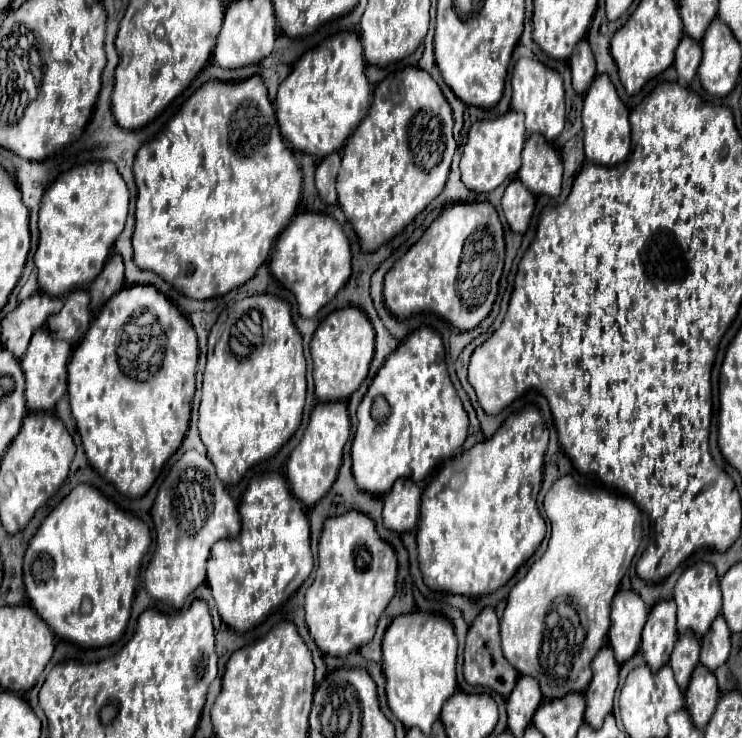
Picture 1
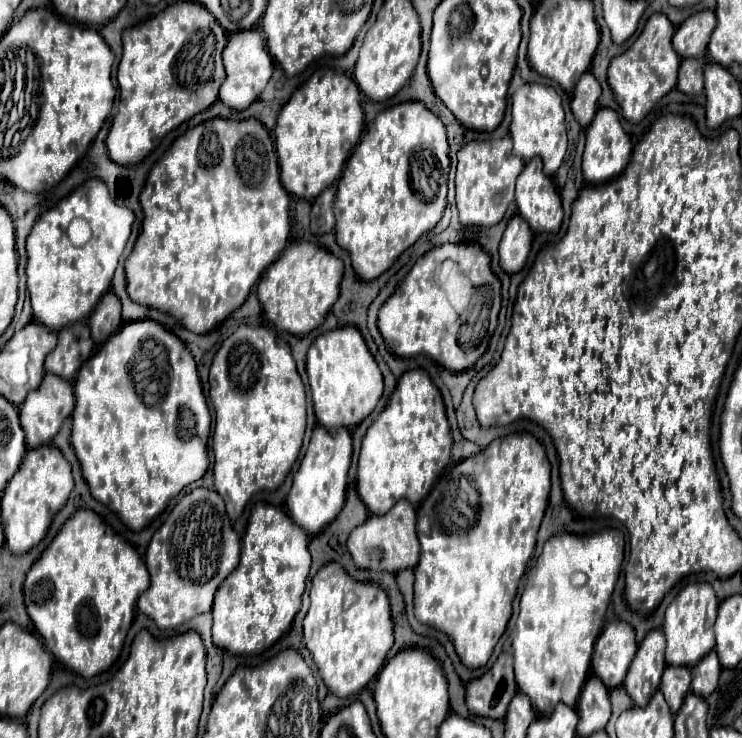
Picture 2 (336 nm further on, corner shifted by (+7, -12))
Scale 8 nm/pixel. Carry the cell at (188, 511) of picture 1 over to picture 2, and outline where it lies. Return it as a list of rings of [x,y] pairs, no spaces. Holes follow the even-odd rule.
[[[196,488],[184,496],[178,506],[170,512],[168,520],[156,530],[152,542],[146,550],[146,568],[150,572],[150,588],[140,596],[138,610],[156,622],[160,630],[174,630],[180,624],[212,610],[214,594],[224,578],[236,568],[240,560],[240,538],[232,530],[230,518],[224,510],[224,500],[220,494],[208,488]]]

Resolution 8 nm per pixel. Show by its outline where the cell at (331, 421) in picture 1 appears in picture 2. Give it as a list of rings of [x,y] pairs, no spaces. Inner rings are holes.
[[[322,426],[314,428],[310,446],[292,478],[294,482],[286,498],[288,514],[296,524],[300,524],[300,528],[306,530],[306,534],[310,536],[318,534],[340,514],[346,500],[350,456],[352,456],[352,438],[346,428],[340,428],[334,436],[328,434]]]

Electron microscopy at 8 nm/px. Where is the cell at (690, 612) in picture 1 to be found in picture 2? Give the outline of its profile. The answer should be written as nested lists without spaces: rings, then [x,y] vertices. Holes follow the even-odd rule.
[[[692,582],[680,590],[680,594],[670,602],[664,620],[666,634],[666,660],[668,664],[680,664],[686,668],[694,668],[712,648],[714,648],[714,620],[718,610],[718,598],[710,584]]]

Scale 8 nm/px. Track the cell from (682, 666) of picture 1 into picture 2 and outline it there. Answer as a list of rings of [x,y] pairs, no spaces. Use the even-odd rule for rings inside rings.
[[[668,666],[664,670],[660,690],[662,690],[662,694],[674,714],[680,710],[682,700],[690,690],[690,682],[692,682],[692,674],[684,666]]]

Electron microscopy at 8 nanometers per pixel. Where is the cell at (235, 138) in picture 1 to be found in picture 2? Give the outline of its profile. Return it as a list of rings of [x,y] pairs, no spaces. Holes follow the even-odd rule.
[[[214,118],[208,120],[196,128],[190,128],[188,132],[184,132],[166,152],[166,156],[150,170],[146,186],[140,194],[140,204],[144,210],[144,222],[142,222],[142,232],[136,240],[136,246],[132,250],[132,254],[126,260],[126,280],[128,280],[128,296],[142,306],[148,308],[156,308],[162,310],[170,316],[174,316],[186,330],[196,332],[196,334],[208,334],[210,330],[214,330],[220,322],[224,322],[236,308],[240,308],[252,286],[260,280],[260,276],[264,274],[264,270],[268,268],[268,264],[272,264],[280,252],[284,250],[286,242],[288,242],[288,234],[290,234],[290,196],[286,194],[286,190],[280,184],[280,172],[278,172],[278,160],[276,160],[276,152],[274,152],[274,142],[268,134],[266,128],[262,128],[260,122],[256,120],[244,120],[244,122],[234,122],[234,120],[222,120],[222,118]]]

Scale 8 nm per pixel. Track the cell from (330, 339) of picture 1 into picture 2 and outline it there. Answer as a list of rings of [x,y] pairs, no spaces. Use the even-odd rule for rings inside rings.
[[[342,326],[318,336],[308,350],[306,368],[316,420],[328,432],[358,426],[376,408],[384,390],[382,372],[356,326]]]

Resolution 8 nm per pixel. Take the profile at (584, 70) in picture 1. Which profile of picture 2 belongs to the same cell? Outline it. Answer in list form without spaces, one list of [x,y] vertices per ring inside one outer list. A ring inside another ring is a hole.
[[[584,72],[584,76],[578,80],[574,96],[572,96],[572,112],[574,118],[582,128],[588,128],[598,112],[598,98],[602,90],[598,80],[592,76],[592,72]]]

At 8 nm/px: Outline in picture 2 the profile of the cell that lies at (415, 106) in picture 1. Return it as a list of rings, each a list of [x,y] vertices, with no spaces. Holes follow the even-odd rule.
[[[404,102],[386,108],[366,128],[352,160],[348,160],[342,178],[338,180],[334,202],[336,242],[350,252],[352,268],[364,282],[376,280],[384,274],[396,258],[410,248],[422,234],[432,230],[448,204],[448,142],[442,120],[430,112],[422,102]]]

